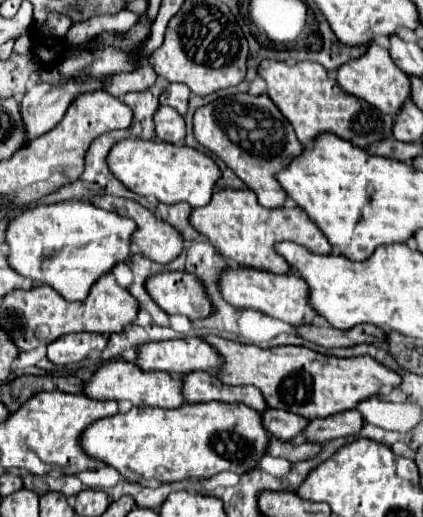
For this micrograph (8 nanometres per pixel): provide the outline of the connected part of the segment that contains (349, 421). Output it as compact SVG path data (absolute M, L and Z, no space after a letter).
M354 409L348 413L338 413L336 417L318 417L316 421L308 421L308 429L304 429L302 437L312 443L324 443L336 437L358 435L358 431L362 429L360 421L364 425L364 419Z

